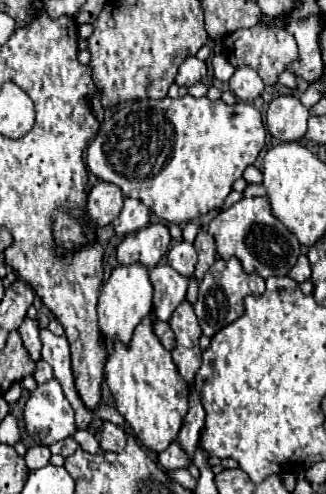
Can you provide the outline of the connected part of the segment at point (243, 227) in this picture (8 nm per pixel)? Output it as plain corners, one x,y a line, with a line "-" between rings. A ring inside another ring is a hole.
244,196
228,210
220,210
216,216
212,216
208,232
210,236
214,236
216,252
222,260
230,260
232,256
236,256
246,272
256,272
262,278
286,276
300,256
300,242
278,218
274,218
266,196

